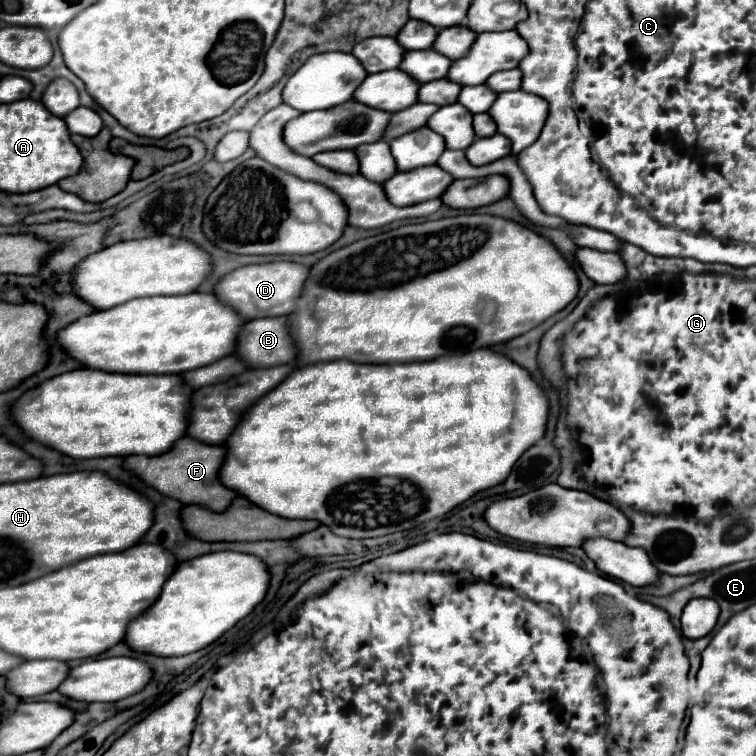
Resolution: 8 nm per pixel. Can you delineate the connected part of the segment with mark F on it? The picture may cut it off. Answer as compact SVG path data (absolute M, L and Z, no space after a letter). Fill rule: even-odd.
M190 436L180 438L172 450L160 456L128 456L124 466L136 472L148 486L154 486L164 496L176 498L182 504L202 504L214 512L224 512L232 500L238 496L234 490L226 488L220 482L220 466L226 456L226 446L200 444Z

